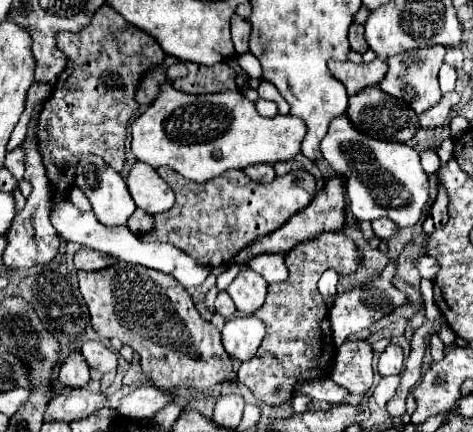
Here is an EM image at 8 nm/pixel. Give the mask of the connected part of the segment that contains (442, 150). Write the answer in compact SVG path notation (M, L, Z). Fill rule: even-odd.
M452 137L444 139L444 141L442 141L442 145L438 147L438 157L440 157L440 163L442 163L442 165L444 165L444 163L448 163L448 161L452 159L452 147L454 147Z

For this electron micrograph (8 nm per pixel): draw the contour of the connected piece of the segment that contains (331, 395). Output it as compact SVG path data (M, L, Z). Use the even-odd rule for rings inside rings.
M320 379L320 381L312 381L312 383L302 383L300 387L296 387L294 391L296 395L308 395L312 401L328 401L328 403L344 403L346 397L350 395L348 389L336 385L332 379Z

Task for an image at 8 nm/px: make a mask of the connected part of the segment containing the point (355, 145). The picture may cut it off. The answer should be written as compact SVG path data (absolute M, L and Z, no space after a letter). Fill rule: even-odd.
M344 113L330 121L328 133L320 143L320 151L328 165L344 177L350 211L358 221L390 217L400 227L418 223L428 201L428 175L424 173L414 147L406 143L374 139L358 131Z

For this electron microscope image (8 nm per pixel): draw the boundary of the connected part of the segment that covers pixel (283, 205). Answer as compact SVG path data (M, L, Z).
M166 167L158 169L158 175L176 193L176 203L166 213L156 215L156 227L150 233L152 239L168 241L182 249L196 263L206 267L228 265L242 249L252 245L258 237L264 237L282 227L292 215L310 205L316 195L316 179L306 169L294 169L272 183L250 183L244 171L226 171L210 183L190 183L176 171Z

